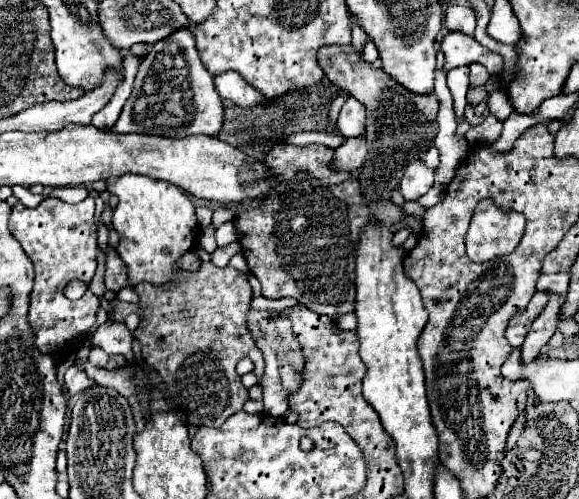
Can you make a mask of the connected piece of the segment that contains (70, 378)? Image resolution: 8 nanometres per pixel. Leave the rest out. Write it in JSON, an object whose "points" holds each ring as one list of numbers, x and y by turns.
{"points":[[75,365,65,371,65,387,67,387,67,391,69,391,71,395,85,391,91,383,93,383,93,381,91,381,83,371,79,371]]}

